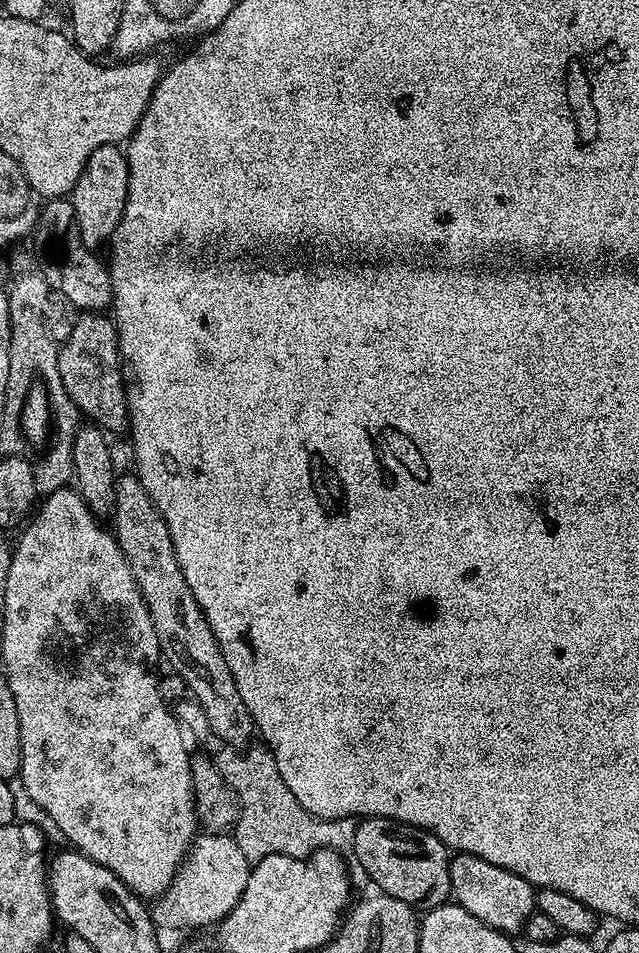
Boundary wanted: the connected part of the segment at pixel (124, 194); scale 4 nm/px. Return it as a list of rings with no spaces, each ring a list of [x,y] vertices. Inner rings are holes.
[[[119,144],[98,146],[94,154],[86,158],[86,166],[82,166],[82,174],[78,174],[78,182],[72,187],[70,199],[74,206],[74,218],[78,226],[78,234],[87,248],[99,249],[99,244],[107,245],[112,239],[114,230],[120,224],[120,219],[128,197],[128,157],[125,149]]]

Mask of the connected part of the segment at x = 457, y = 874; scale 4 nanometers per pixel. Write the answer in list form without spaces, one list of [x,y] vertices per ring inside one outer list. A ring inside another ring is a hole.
[[[465,852],[453,855],[450,860],[450,882],[455,903],[474,914],[478,922],[486,922],[486,926],[498,932],[519,933],[536,911],[537,889],[526,882],[526,878],[510,870],[502,870],[502,866],[486,862],[486,858],[478,858]]]

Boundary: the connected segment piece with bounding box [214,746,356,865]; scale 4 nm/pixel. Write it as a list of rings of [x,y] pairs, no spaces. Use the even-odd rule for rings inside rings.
[[[224,746],[214,756],[216,768],[240,802],[240,817],[234,829],[234,837],[250,864],[254,865],[270,854],[306,860],[321,848],[347,853],[352,846],[356,824],[348,820],[320,820],[310,814],[310,810],[306,810],[302,802],[290,794],[290,786],[282,782],[282,774],[278,774],[278,766],[267,747],[252,747],[241,750]]]

